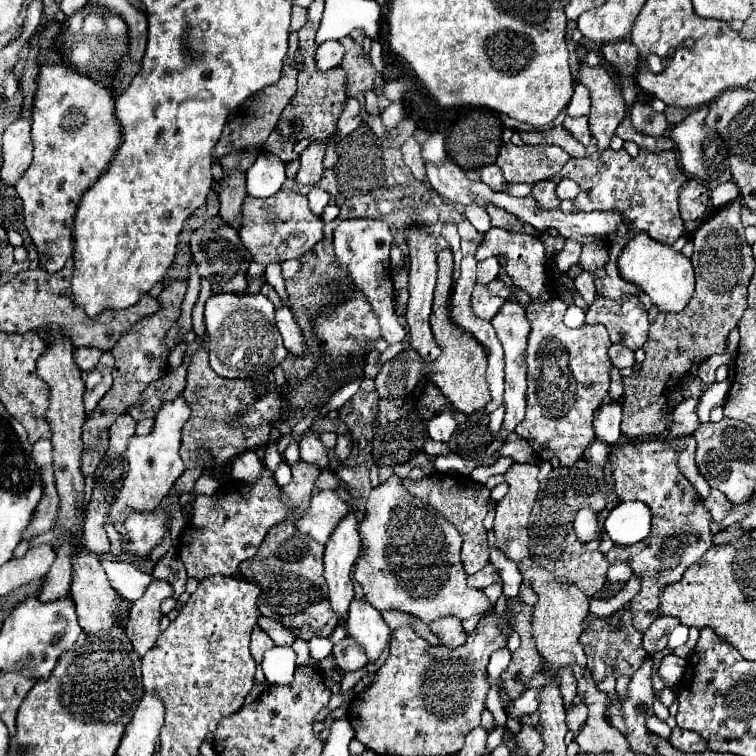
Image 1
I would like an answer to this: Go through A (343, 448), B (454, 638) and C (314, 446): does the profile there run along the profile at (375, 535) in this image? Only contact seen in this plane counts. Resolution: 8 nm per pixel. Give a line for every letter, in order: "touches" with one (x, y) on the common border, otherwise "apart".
A: apart
B: touches (445, 617)
C: apart

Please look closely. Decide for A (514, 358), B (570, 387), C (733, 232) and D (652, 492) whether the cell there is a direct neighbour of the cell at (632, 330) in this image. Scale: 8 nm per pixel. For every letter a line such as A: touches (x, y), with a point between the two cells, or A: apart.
A: apart
B: touches (604, 327)
C: touches (647, 335)
D: apart

